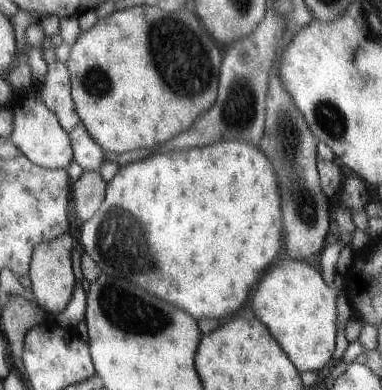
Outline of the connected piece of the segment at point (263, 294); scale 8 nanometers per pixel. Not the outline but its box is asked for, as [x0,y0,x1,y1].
[251,258,337,374]

